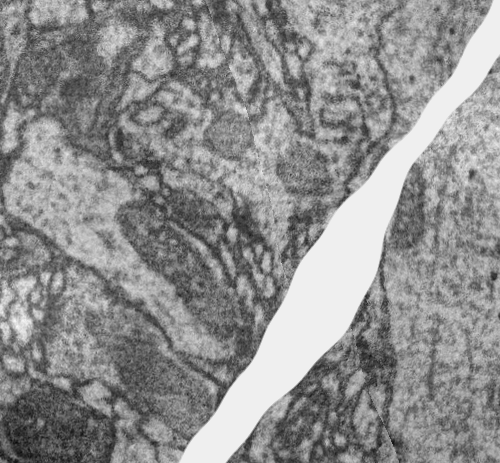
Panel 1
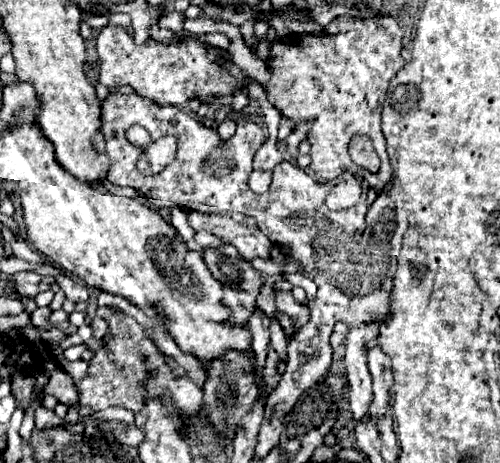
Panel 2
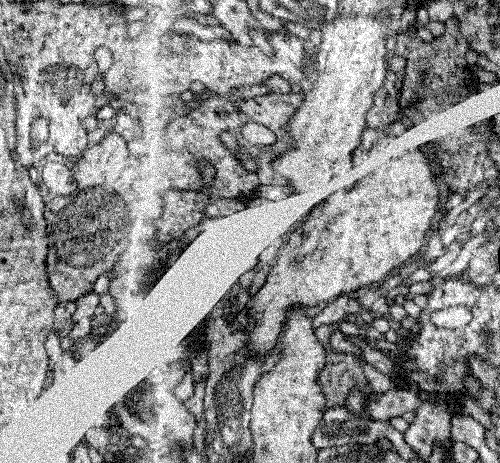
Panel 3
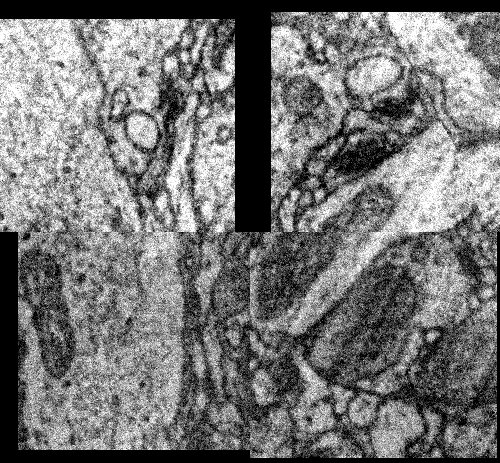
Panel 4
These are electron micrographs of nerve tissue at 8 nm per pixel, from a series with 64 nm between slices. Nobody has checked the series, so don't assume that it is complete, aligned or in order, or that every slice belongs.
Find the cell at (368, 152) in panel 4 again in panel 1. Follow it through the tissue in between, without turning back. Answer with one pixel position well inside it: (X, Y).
(199, 217)

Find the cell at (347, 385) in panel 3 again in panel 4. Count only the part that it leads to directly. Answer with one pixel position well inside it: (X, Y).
(424, 283)

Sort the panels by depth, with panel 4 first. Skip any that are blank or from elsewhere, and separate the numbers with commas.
4, 1, 2, 3

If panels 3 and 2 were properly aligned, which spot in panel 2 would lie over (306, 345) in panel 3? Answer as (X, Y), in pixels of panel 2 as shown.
(148, 337)

